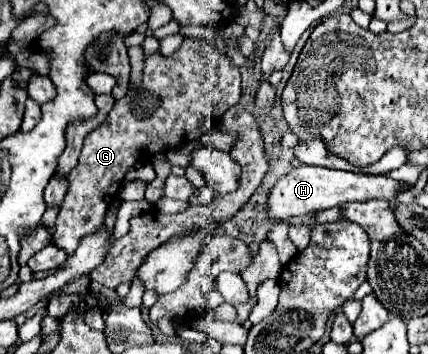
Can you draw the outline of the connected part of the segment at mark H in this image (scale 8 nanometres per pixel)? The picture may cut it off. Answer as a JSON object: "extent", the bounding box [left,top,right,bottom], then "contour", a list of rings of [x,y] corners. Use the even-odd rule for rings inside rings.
{"extent":[268,166,404,220],"contour":[[[302,166],[286,174],[270,192],[268,212],[274,220],[286,220],[292,216],[302,216],[308,212],[318,212],[324,208],[344,206],[352,202],[366,202],[372,198],[392,200],[402,190],[404,182],[394,180],[384,174],[366,174],[366,172],[348,172],[348,170],[330,170],[320,166]]]}

